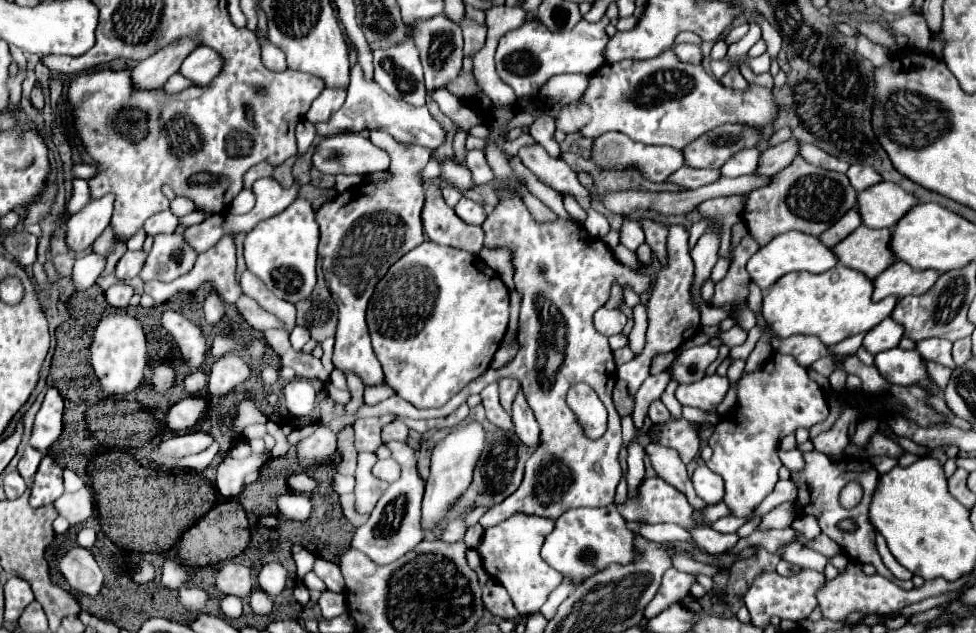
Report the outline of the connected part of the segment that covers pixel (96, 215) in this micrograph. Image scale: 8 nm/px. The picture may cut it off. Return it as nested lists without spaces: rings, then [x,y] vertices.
[[[104,194],[104,198],[92,198],[80,212],[72,214],[66,224],[66,242],[72,250],[86,250],[100,232],[110,224],[114,210],[112,194]]]

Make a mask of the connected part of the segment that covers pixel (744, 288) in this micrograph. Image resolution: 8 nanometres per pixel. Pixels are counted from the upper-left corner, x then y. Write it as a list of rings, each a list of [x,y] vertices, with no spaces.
[[[746,236],[740,242],[740,252],[734,252],[734,260],[730,264],[728,274],[724,276],[722,282],[716,284],[716,292],[714,292],[714,304],[726,304],[732,300],[746,300],[748,298],[748,272],[746,272],[746,262],[748,258],[758,250],[760,246],[756,242],[752,242],[750,236]]]

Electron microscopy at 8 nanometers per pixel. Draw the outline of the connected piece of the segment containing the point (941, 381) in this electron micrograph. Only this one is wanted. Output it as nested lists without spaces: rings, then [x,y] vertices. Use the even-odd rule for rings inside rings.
[[[924,360],[924,364],[926,364],[928,374],[932,376],[932,380],[934,380],[934,382],[936,382],[936,386],[938,386],[938,394],[942,394],[944,386],[946,386],[946,384],[948,384],[948,380],[950,380],[952,370],[950,370],[950,368],[944,368],[944,366],[940,366],[940,364],[928,362],[928,360]]]

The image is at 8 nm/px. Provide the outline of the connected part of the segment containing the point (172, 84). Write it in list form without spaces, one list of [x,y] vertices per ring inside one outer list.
[[[176,72],[176,74],[164,84],[164,88],[166,88],[168,92],[180,92],[182,88],[188,88],[188,86],[192,86],[192,82],[188,82],[188,78],[184,78],[180,72]]]

